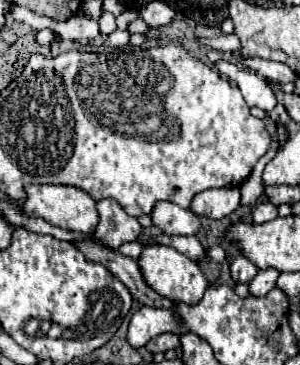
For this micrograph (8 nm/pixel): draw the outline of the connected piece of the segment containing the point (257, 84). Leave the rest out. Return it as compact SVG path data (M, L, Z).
M229 59L217 61L215 67L217 67L219 73L227 75L231 81L237 83L237 87L243 93L243 99L247 101L249 107L259 107L263 111L271 111L277 105L275 93L271 91L271 87L269 87L269 83L267 83L265 77L259 77L257 73L247 71L243 67L235 65Z

